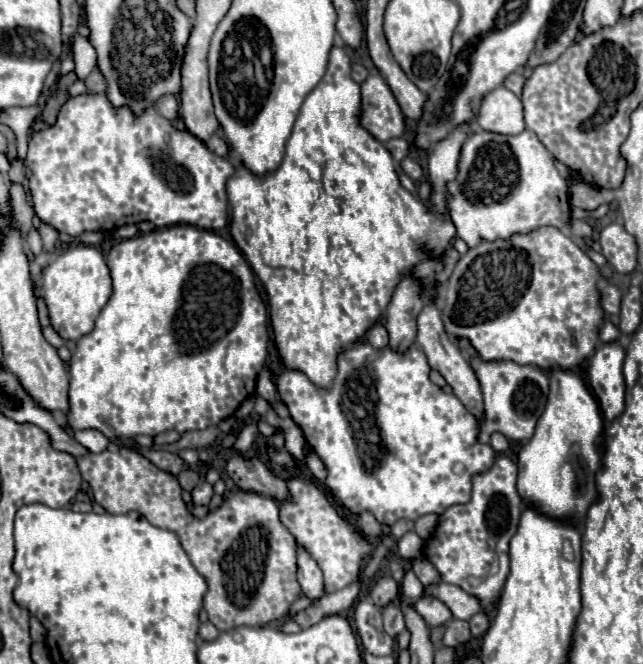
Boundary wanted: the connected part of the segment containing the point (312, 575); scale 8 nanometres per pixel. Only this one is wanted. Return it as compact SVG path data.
M298 546L298 582L302 586L302 592L314 600L324 594L322 570L304 546Z

